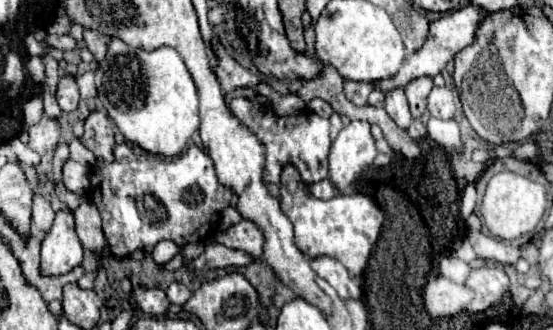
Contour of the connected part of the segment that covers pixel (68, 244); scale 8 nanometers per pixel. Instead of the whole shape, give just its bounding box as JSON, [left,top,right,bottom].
[40,211,82,277]

